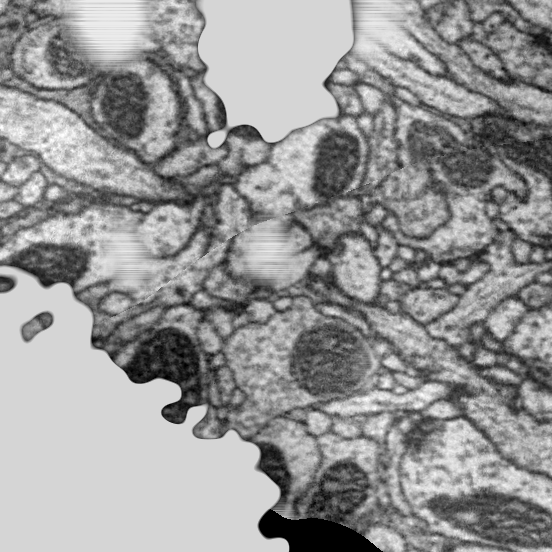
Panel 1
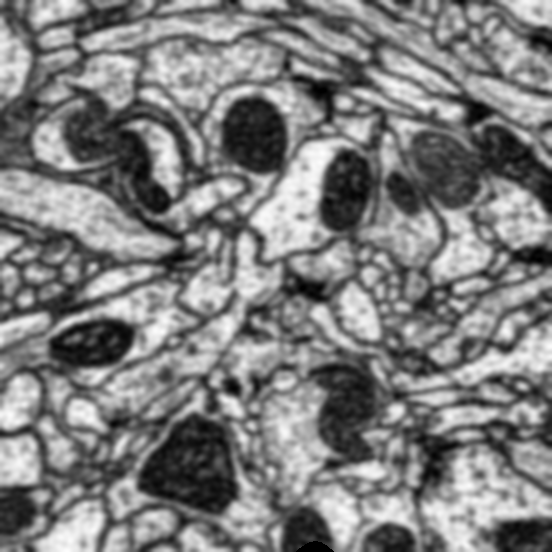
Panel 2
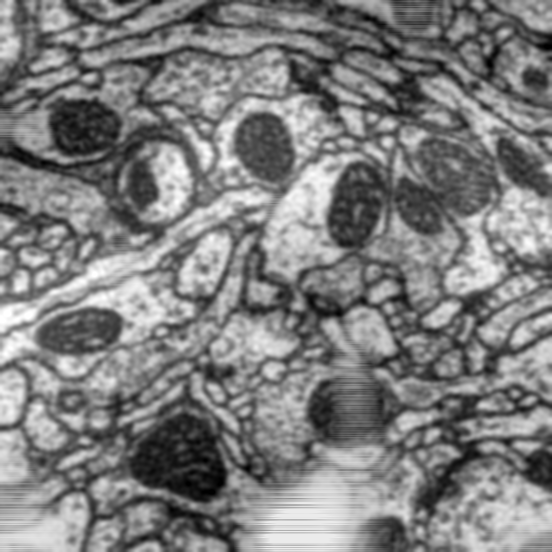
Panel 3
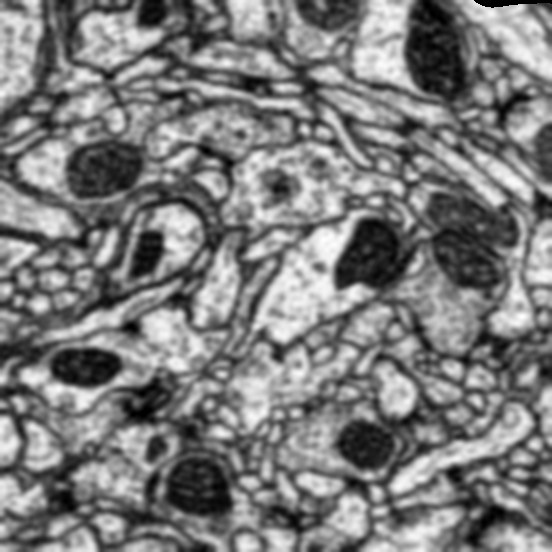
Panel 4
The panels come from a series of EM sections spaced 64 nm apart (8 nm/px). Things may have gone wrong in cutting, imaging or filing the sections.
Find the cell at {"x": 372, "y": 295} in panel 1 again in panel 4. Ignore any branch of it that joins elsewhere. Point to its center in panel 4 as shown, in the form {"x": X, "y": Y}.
{"x": 398, "y": 395}

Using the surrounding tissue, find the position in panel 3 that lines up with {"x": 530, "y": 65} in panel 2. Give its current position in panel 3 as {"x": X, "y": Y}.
{"x": 541, "y": 77}

